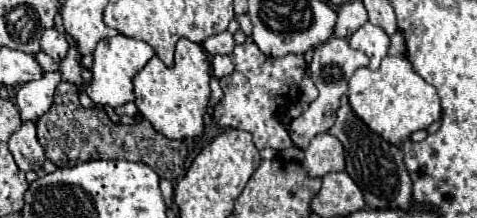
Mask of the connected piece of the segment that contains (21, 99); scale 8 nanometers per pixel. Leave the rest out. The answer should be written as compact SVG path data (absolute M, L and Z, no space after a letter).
M56 70L56 72L44 74L42 80L34 80L34 82L20 86L16 94L16 104L20 108L22 120L36 122L38 116L42 116L50 108L54 90L60 84L60 80L62 80L62 74L60 70Z

